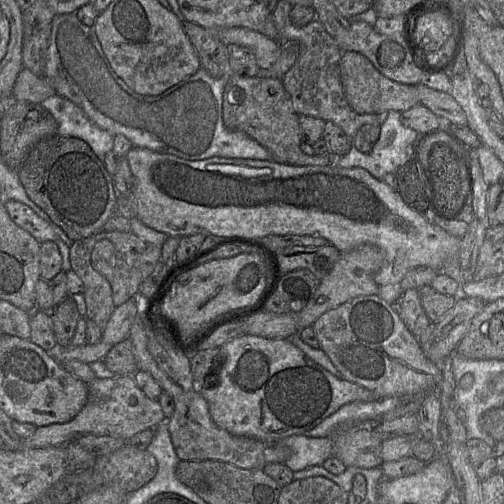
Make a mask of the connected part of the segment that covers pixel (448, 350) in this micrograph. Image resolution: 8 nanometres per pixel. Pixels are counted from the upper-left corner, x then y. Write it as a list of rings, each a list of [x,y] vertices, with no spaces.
[[[457,298],[453,308],[419,336],[419,343],[426,358],[440,366],[444,359],[456,352],[473,318],[485,305],[479,298]]]

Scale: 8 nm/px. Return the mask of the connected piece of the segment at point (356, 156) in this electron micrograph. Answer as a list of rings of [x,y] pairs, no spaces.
[[[391,110],[380,125],[380,137],[372,144],[369,153],[362,153],[353,145],[349,152],[336,157],[335,165],[341,168],[360,167],[373,177],[382,180],[409,161],[417,132],[401,122],[401,112]]]

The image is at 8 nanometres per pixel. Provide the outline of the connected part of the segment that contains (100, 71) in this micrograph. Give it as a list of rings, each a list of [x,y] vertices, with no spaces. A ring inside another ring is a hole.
[[[74,13],[54,15],[46,56],[44,78],[56,94],[65,97],[83,110],[99,128],[111,135],[121,134],[134,147],[170,154],[185,160],[198,161],[212,157],[228,159],[273,160],[270,152],[239,131],[232,131],[223,122],[223,94],[228,76],[211,77],[202,67],[192,76],[182,80],[158,96],[141,95],[129,88],[113,71],[91,27],[82,24]]]

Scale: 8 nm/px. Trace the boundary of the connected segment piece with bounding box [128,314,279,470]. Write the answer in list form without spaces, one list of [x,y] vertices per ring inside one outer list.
[[[140,314],[131,325],[128,339],[132,344],[137,369],[151,374],[152,377],[158,382],[163,392],[169,394],[174,401],[174,412],[170,418],[167,418],[167,426],[172,445],[180,461],[214,460],[228,463],[242,469],[260,470],[262,470],[268,463],[277,463],[277,461],[279,461],[278,454],[271,451],[271,444],[274,443],[265,443],[250,437],[234,436],[226,430],[218,427],[212,420],[207,401],[201,396],[201,394],[199,392],[185,392],[180,386],[171,380],[162,369],[159,368],[148,350],[147,336]]]

